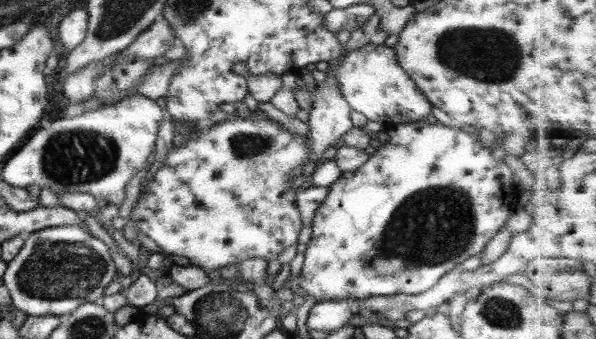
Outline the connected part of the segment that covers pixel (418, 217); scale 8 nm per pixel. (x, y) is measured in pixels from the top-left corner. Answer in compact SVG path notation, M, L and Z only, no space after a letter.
M424 120L410 123L399 123L385 126L382 134L382 145L368 155L368 158L354 171L341 172L340 177L329 185L324 199L318 203L311 219L312 237L303 251L303 262L298 271L296 285L304 290L308 297L316 297L318 302L331 299L357 299L369 297L388 297L391 295L416 295L430 289L449 269L457 267L462 261L480 253L485 243L508 221L519 204L524 202L525 173L507 159L495 159L490 149L482 146L472 130L455 126L444 126L438 121L428 123Z

